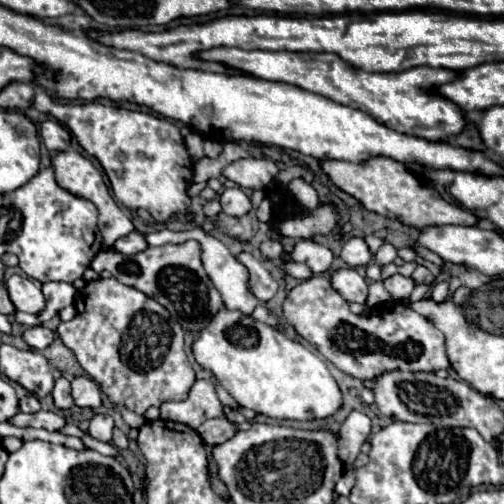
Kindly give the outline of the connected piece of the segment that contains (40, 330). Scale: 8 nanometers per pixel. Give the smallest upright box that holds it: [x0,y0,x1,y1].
[23,326,55,350]

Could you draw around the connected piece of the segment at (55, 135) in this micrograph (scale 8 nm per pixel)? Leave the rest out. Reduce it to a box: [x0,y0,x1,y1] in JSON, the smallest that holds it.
[41,120,71,152]

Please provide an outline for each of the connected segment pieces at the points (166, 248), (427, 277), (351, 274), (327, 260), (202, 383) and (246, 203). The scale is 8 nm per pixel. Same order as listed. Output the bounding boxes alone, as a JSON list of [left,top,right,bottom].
[[91,240,223,334],[411,266,435,284],[331,270,369,304],[291,240,335,274],[161,380,225,428],[221,186,253,216]]

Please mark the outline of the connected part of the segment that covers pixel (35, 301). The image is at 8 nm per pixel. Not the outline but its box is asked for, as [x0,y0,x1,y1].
[7,274,45,314]

